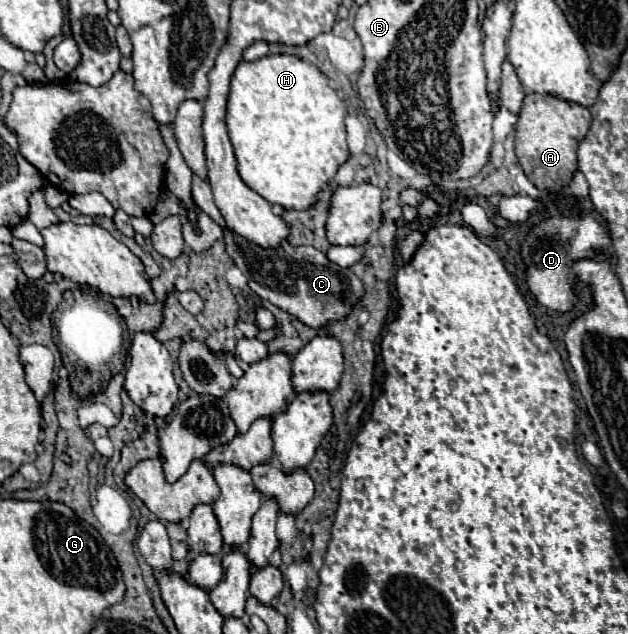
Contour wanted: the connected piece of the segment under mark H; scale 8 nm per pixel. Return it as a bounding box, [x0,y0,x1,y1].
[228,54,350,210]

